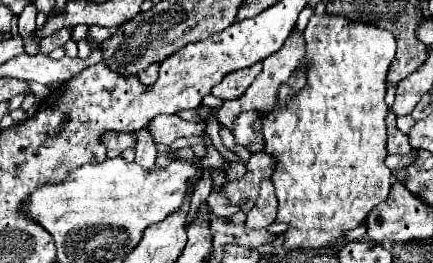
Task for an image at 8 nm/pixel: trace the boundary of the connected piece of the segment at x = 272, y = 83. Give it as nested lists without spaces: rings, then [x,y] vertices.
[[[292,28],[290,36],[288,36],[286,42],[282,44],[282,48],[280,48],[278,52],[274,52],[272,56],[268,56],[268,58],[262,60],[264,68],[262,68],[262,72],[258,74],[258,78],[252,82],[252,86],[250,86],[238,100],[228,100],[228,102],[222,104],[222,108],[218,110],[218,122],[220,122],[220,124],[226,124],[226,126],[230,128],[232,122],[236,120],[236,116],[238,116],[240,112],[244,112],[244,110],[268,112],[268,110],[272,108],[272,100],[274,100],[274,96],[276,96],[276,88],[278,88],[284,80],[288,80],[288,76],[292,74],[292,70],[294,70],[294,68],[300,64],[300,60],[304,58],[304,52],[306,52],[304,36],[302,36],[296,28]]]

